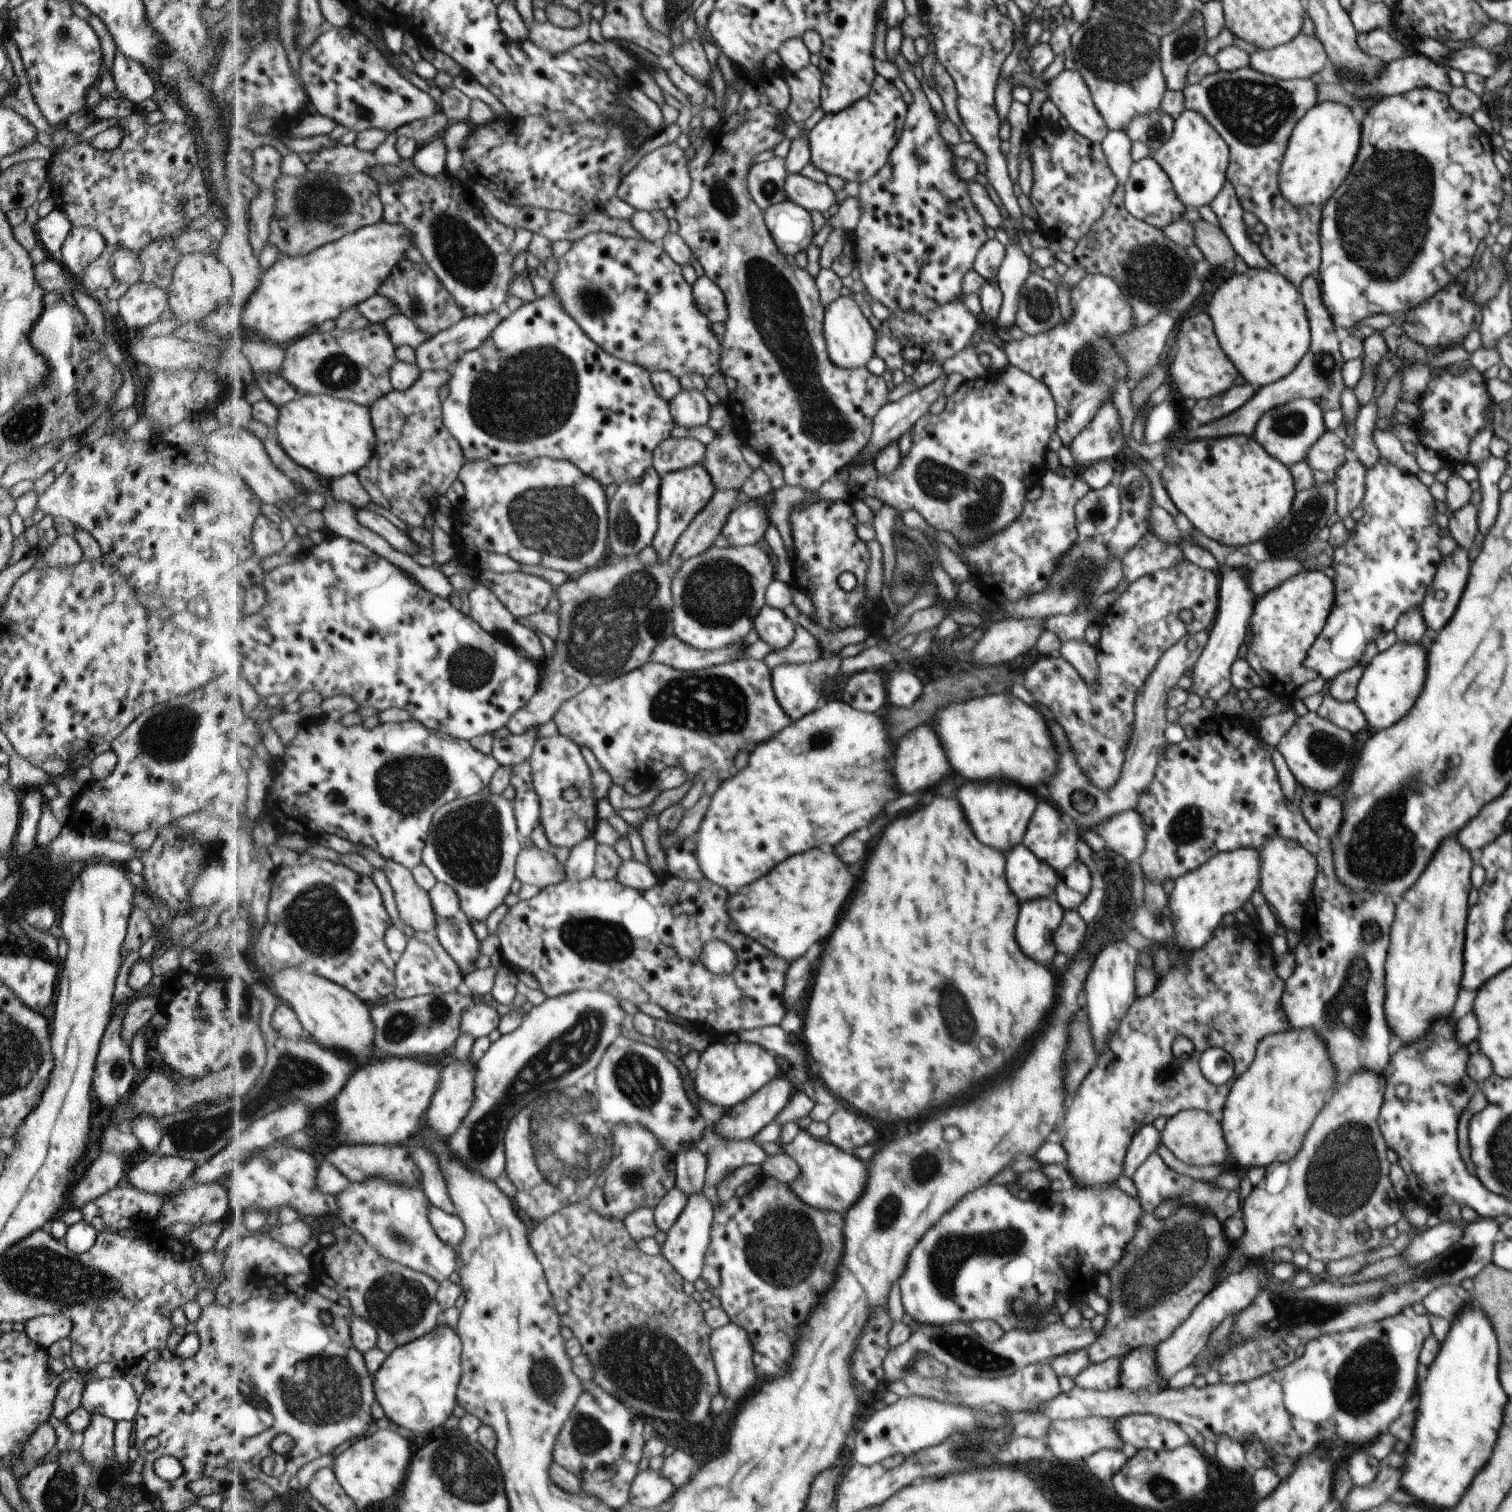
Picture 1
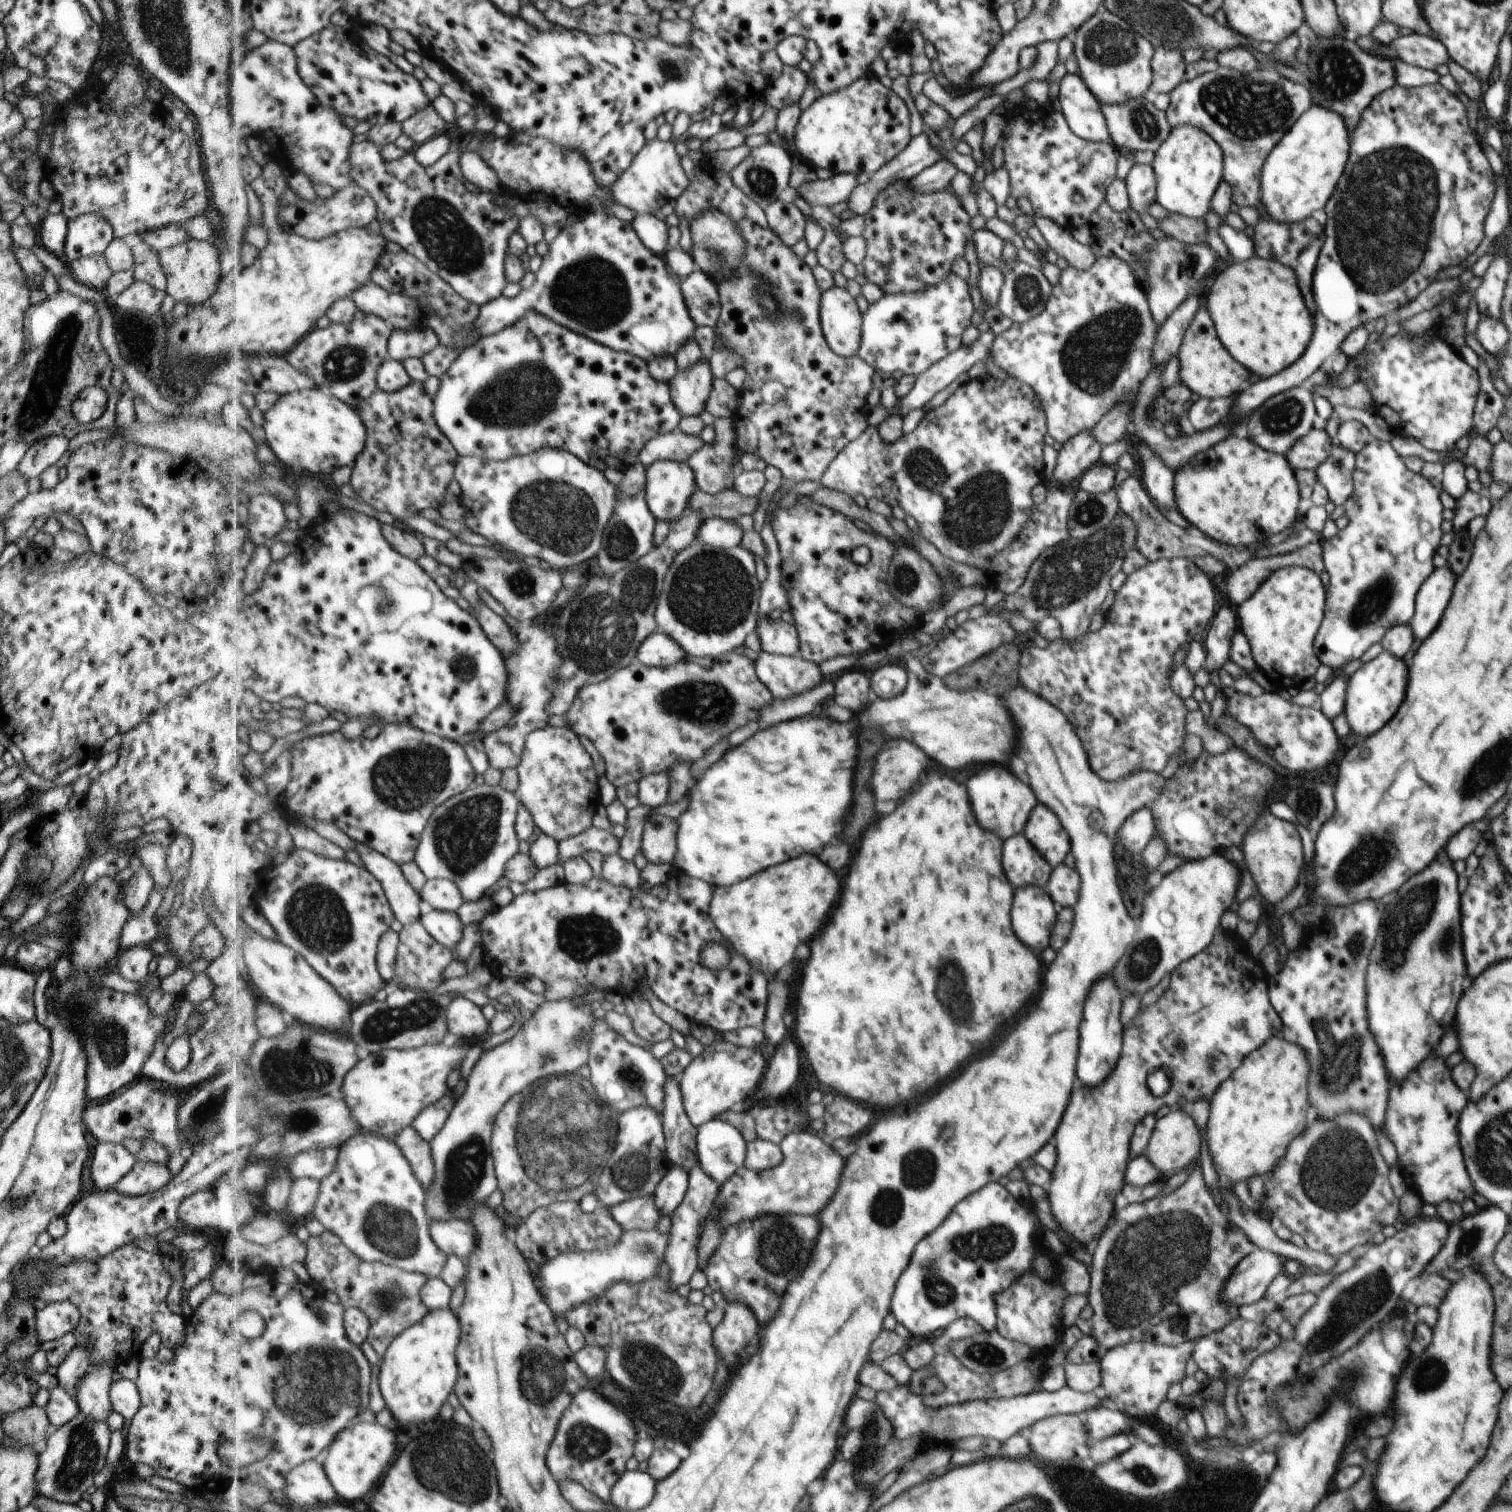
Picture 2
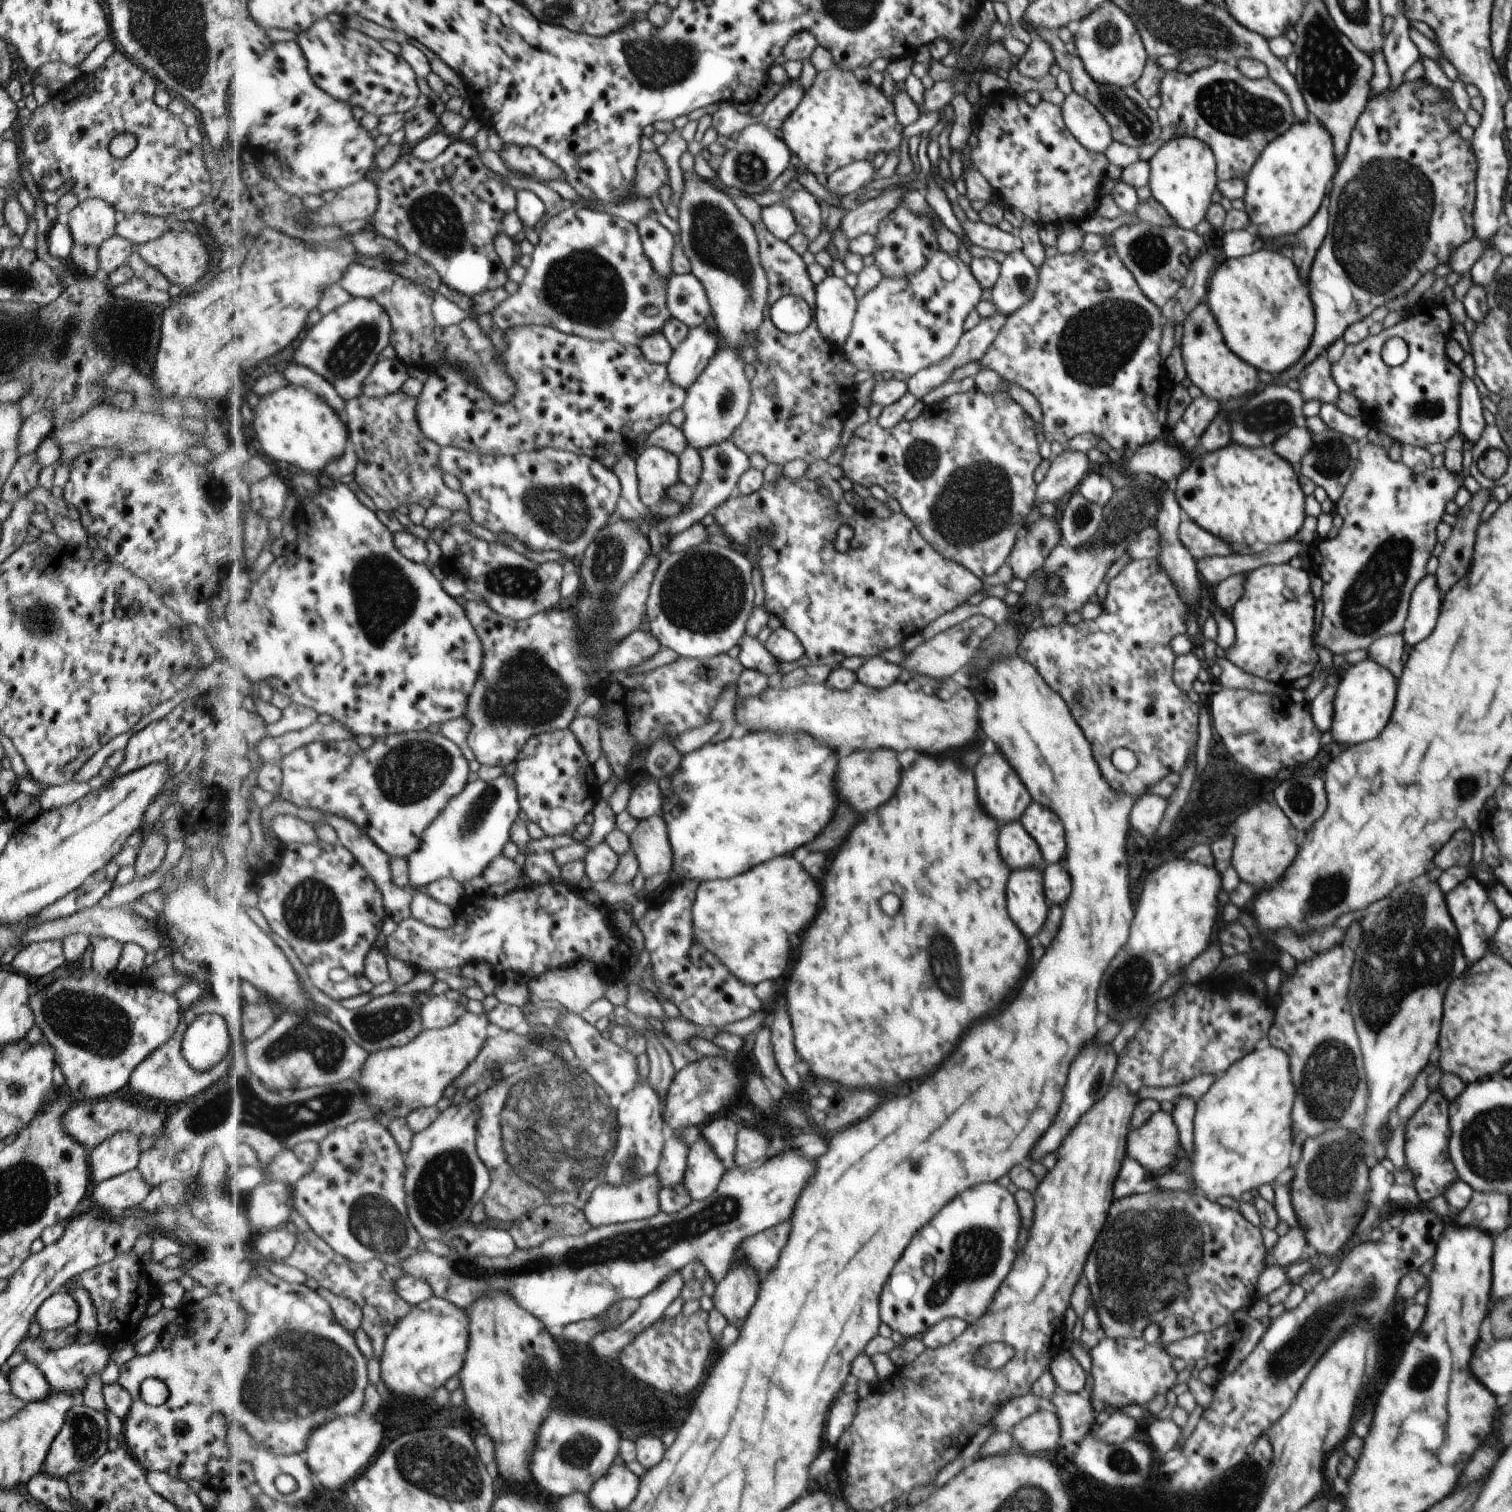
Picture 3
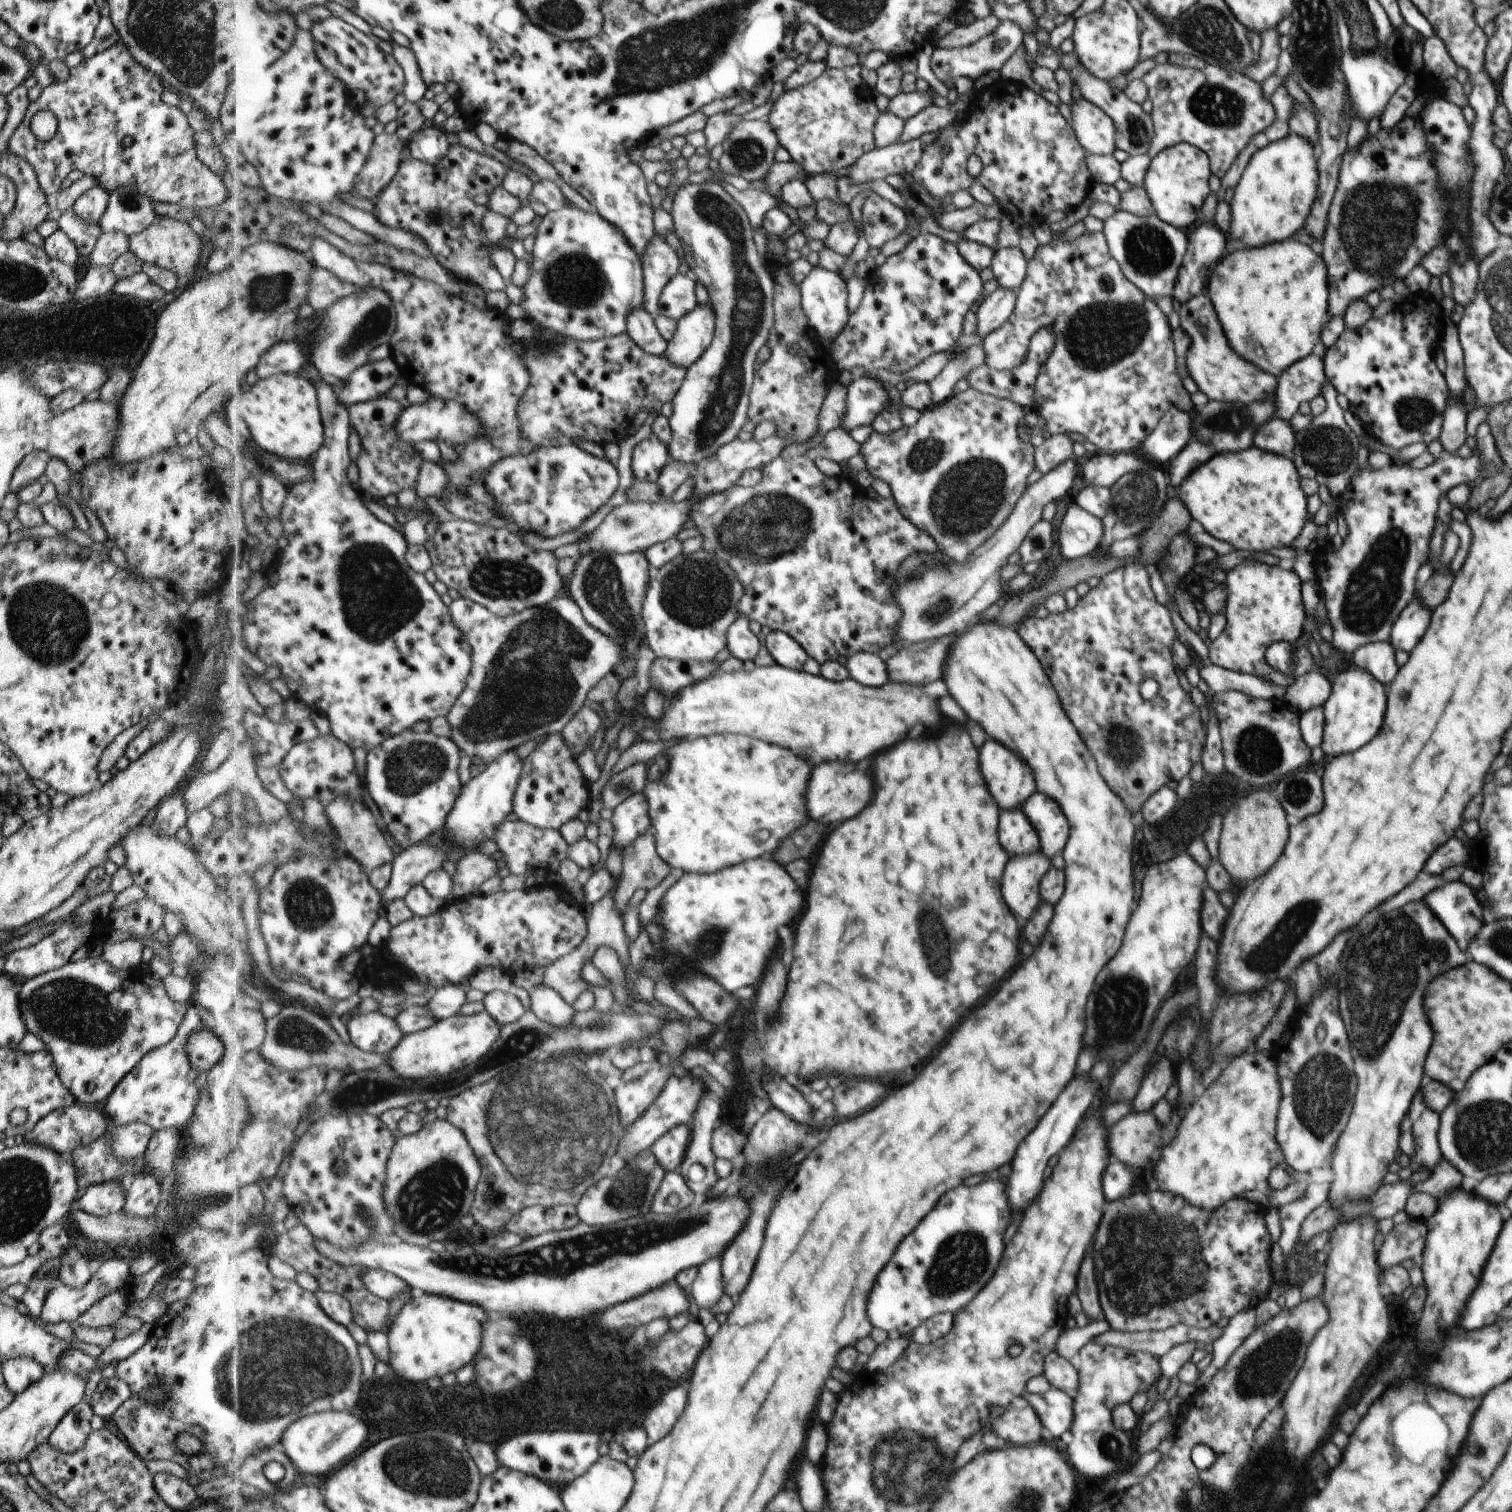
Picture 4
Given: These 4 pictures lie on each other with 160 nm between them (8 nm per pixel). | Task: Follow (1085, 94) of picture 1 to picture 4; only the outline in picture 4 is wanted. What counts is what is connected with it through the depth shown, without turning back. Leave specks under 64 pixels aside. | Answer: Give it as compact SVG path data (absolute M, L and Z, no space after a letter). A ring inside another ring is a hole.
M1084 97L1069 105L1071 128L1083 150L1092 155L1111 155L1116 148L1112 120Z

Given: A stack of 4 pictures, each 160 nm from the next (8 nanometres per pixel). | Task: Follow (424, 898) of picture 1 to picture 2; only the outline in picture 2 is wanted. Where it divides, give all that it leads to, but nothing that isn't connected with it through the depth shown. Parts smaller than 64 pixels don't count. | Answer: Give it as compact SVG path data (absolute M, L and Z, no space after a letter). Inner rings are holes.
M354 841L355 851L365 869L381 882L395 919L403 926L421 921L422 895L405 876L402 866L388 856L361 842Z

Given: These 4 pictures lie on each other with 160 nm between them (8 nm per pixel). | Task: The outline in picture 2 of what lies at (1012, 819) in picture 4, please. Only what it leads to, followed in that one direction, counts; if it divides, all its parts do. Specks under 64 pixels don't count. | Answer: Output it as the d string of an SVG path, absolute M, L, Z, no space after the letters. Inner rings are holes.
M1023 834L1002 841L1003 870L1014 888L1035 885L1045 890L1053 869Z

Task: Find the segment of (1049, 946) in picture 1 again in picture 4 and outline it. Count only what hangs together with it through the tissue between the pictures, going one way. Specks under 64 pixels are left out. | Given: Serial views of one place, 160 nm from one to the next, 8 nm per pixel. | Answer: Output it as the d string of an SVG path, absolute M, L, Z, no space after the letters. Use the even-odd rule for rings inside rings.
M1041 852L1011 855L1011 866L1003 874L1003 900L1019 918L1033 916L1042 904L1038 886L1049 868L1049 860Z

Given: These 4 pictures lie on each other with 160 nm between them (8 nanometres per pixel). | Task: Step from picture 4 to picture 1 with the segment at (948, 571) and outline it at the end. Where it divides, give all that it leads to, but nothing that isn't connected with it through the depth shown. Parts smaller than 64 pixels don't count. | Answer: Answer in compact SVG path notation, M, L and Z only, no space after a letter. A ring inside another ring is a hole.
M1109 402L1103 405L1068 449L1075 460L1076 473L1121 450L1121 423L1114 406Z

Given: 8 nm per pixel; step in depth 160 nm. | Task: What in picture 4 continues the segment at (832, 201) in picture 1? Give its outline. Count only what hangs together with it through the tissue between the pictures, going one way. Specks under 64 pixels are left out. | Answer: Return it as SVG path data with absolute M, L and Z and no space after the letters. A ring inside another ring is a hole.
M918 138L901 143L899 140L885 148L876 148L865 153L845 177L851 185L873 182L891 176L891 174L909 173L916 167L922 155Z

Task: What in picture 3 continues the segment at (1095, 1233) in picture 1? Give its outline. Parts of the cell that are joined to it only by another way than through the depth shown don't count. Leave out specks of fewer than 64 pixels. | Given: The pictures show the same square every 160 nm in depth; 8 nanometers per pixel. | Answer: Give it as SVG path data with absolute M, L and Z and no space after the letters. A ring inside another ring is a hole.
M995 1182L973 1186L959 1194L959 1198L953 1198L935 1216L931 1226L923 1226L923 1234L919 1234L911 1246L906 1246L907 1254L899 1258L899 1266L895 1266L891 1282L887 1282L887 1290L883 1290L882 1322L899 1332L903 1339L921 1336L944 1318L957 1317L966 1323L974 1323L987 1312L995 1290L1015 1260L1019 1228L1019 1212L1013 1196Z

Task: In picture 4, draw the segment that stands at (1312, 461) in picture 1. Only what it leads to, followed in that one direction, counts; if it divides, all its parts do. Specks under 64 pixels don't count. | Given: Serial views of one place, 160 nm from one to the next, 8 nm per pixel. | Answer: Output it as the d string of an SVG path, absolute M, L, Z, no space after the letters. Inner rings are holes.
M1271 419L1259 427L1254 446L1278 455L1289 454L1294 447L1294 432L1288 421Z

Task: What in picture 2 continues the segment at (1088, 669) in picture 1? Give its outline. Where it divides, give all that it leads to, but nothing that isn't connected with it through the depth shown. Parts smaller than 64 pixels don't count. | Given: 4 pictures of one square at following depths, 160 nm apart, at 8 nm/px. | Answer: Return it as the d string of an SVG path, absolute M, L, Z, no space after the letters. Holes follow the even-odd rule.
M1120 510L1107 527L1097 530L1091 536L1085 538L1069 536L1067 540L1063 540L1058 545L1047 547L1029 567L1023 584L1013 594L1005 595L1004 599L987 613L993 613L1000 617L1010 615L1028 621L1037 620L1037 622L1047 616L1053 617L1060 624L1061 639L1067 643L1080 639L1088 631L1087 627L1091 622L1091 617L1098 612L1101 602L1107 596L1107 591L1110 589L1109 580L1121 570L1123 557L1134 546L1135 533L1132 520Z

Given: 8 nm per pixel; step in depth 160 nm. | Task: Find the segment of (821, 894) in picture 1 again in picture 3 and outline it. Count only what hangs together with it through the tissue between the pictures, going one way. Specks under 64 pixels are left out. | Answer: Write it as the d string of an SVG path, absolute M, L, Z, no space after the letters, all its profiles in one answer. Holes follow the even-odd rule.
M793 856L774 858L739 876L699 884L694 904L696 937L748 985L777 980L789 966L791 936L815 920L817 902L821 902L821 888L803 864Z

